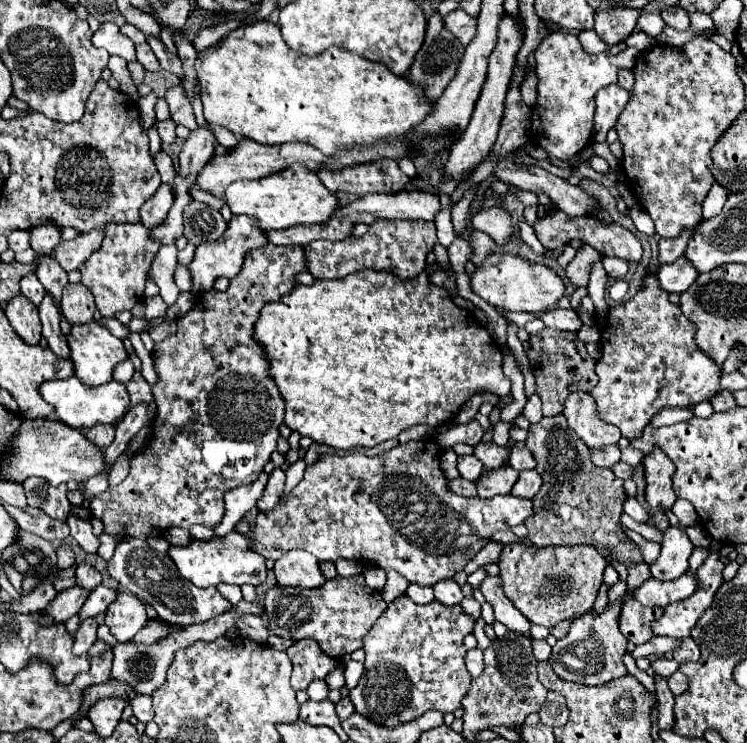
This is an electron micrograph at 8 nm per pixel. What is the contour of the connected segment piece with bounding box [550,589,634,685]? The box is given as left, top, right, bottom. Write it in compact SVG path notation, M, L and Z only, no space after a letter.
M628 589L620 601L608 605L602 613L590 611L572 621L568 635L552 647L550 663L556 675L560 675L560 679L582 683L582 685L602 685L602 683L608 683L610 679L628 675L628 669L622 663L622 657L628 653L626 649L628 639L618 629L618 617L620 617L622 605L628 599L634 599L634 589Z

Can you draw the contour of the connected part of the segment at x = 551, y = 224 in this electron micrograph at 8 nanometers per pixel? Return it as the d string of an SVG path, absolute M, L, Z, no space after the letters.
M552 209L546 217L540 217L534 225L536 237L538 241L546 247L546 249L556 249L562 245L568 245L572 239L580 239L582 243L588 243L590 247L598 249L602 255L606 257L620 257L628 263L638 263L642 257L642 245L636 239L634 233L630 233L628 229L616 225L616 223L602 223L596 215L580 215L580 217L570 217L560 209Z

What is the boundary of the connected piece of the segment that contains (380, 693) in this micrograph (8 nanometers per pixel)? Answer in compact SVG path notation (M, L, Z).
M406 595L398 597L364 637L366 671L360 683L350 691L350 701L356 711L374 723L396 727L430 709L440 713L454 713L460 709L460 701L472 681L464 665L466 647L462 639L472 633L474 623L476 619L460 605L444 607L436 601L416 605Z

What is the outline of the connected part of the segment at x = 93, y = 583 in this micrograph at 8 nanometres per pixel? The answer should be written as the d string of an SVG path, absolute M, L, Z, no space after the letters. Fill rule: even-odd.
M80 563L76 565L76 583L80 587L88 587L88 589L96 589L102 581L102 575L96 567L88 565L88 563Z

